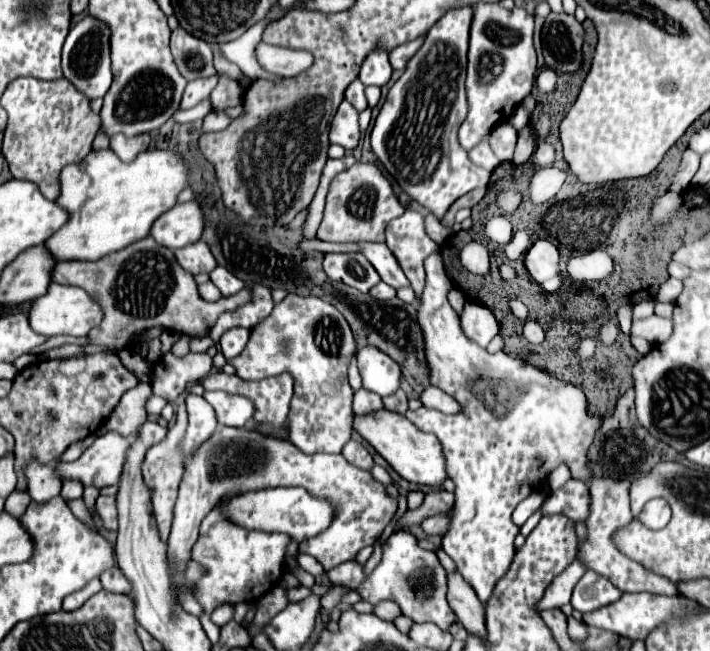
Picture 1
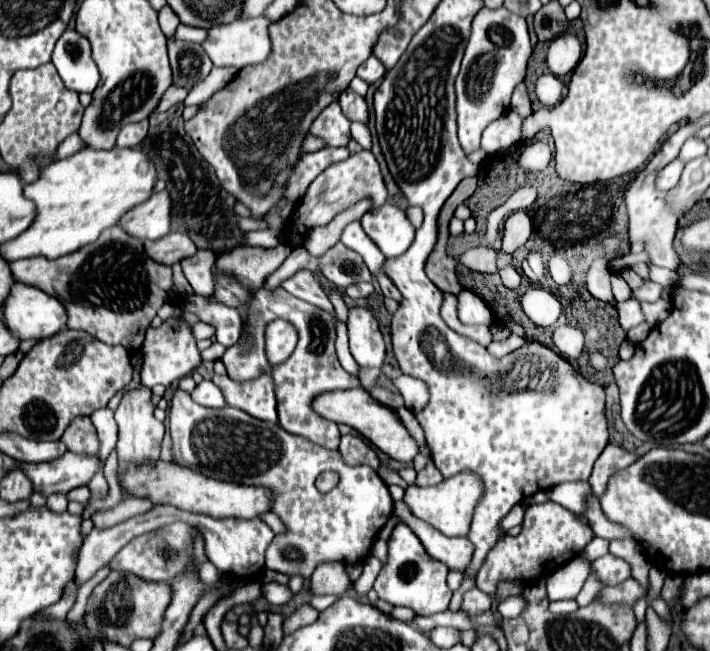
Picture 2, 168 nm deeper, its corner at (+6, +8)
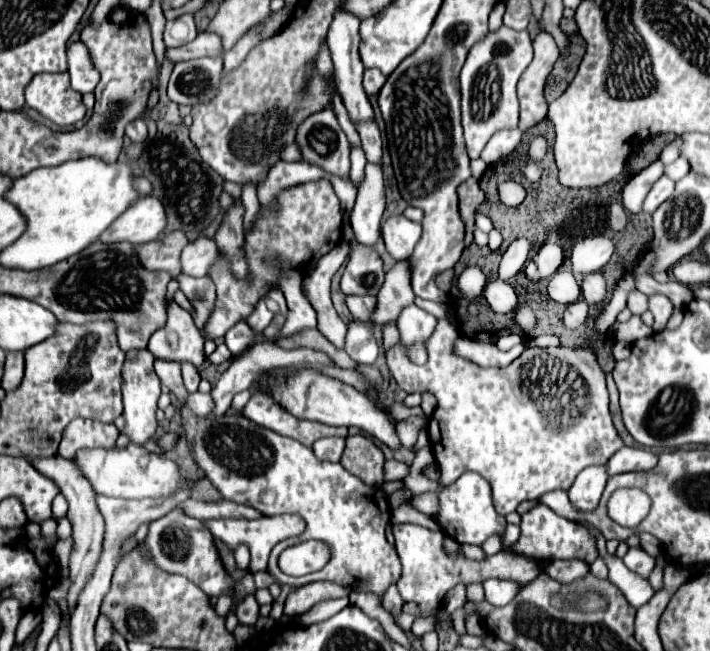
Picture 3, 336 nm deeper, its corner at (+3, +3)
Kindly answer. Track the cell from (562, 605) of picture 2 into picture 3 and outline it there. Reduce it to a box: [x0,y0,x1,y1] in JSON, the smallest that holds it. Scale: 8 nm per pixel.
[544,558,588,584]

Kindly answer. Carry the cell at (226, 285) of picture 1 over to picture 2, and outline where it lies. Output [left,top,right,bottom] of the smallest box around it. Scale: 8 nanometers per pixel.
[181,249,215,297]

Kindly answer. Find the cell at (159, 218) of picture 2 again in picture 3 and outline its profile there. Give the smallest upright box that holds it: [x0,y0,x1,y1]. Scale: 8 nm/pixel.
[102,196,166,244]

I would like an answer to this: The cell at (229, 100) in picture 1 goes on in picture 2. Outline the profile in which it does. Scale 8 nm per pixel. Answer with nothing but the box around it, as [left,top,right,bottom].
[203,17,271,69]

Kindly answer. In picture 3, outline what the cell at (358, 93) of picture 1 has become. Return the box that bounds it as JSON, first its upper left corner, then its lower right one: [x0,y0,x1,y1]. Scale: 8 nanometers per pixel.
[356,122,382,164]

